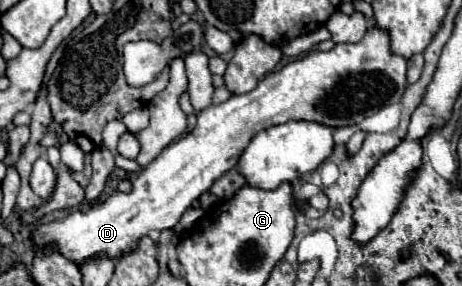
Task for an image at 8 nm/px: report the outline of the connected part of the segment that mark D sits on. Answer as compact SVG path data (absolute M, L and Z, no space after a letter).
M372 26L372 28L368 28L366 36L364 36L360 42L356 42L356 44L336 44L336 46L334 46L332 50L328 50L328 52L310 52L310 54L306 54L304 58L298 58L298 60L294 60L294 62L288 62L282 70L266 74L252 92L248 92L248 94L234 94L234 96L230 96L230 100L226 100L226 102L222 102L222 104L212 104L212 106L204 108L204 110L198 114L198 124L196 124L196 128L194 128L188 136L182 136L180 140L176 140L176 142L172 142L170 146L166 146L166 150L162 150L162 152L132 180L132 190L130 190L130 194L126 194L126 192L112 192L110 196L104 196L102 200L98 200L96 206L88 206L88 208L84 208L84 210L74 210L74 212L70 212L68 216L64 216L62 220L54 220L54 222L48 222L48 224L40 224L38 228L32 230L30 242L34 244L34 250L36 250L36 252L40 250L40 252L48 254L48 252L54 248L54 250L58 250L62 256L66 256L68 260L72 260L72 262L78 264L78 266L82 266L82 264L84 264L86 260L90 260L90 258L112 258L112 260L118 260L120 256L134 252L134 250L138 248L140 238L146 236L150 230L174 228L174 226L180 222L182 214L192 206L192 202L198 200L200 194L208 192L210 186L212 186L222 174L226 174L228 170L232 170L232 168L238 164L238 158L240 158L242 150L248 146L250 138L252 138L254 134L258 134L260 130L266 130L266 128L278 126L278 124L286 124L286 122L290 122L290 120L308 120L308 122L318 122L318 124L324 124L324 126L330 126L330 128L360 124L362 118L368 118L368 116L376 114L378 110L382 110L384 106L390 106L390 104L398 102L400 96L402 96L402 92L404 92L404 88L406 88L406 60L404 60L402 56L392 54L392 52L390 52L388 34L386 34L384 30L378 30L378 28Z

